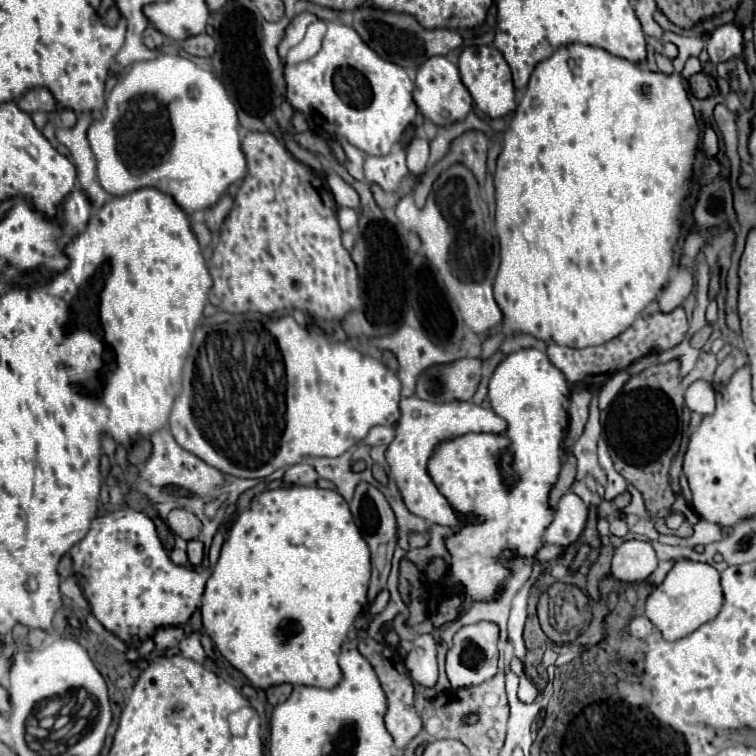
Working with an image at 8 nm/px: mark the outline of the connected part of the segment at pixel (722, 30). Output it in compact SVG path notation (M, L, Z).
M724 24L718 26L710 36L708 36L708 46L706 46L710 60L714 64L726 62L742 52L742 30L734 24Z

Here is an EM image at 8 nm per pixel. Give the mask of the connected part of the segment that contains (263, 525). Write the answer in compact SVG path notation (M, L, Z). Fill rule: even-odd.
M292 486L292 488L276 488L276 490L266 490L260 496L256 496L250 504L248 510L238 514L238 520L232 524L226 542L222 546L220 558L206 582L206 590L202 596L202 624L206 634L212 638L214 646L220 650L220 654L234 666L238 668L256 688L270 688L274 684L304 684L304 686L318 686L318 688L334 688L340 682L340 666L338 666L338 654L344 642L344 636L352 628L356 616L368 608L368 590L370 582L370 548L366 540L362 540L362 534L358 532L358 526L354 524L352 512L348 508L348 502L338 496L336 490L322 490L318 486Z

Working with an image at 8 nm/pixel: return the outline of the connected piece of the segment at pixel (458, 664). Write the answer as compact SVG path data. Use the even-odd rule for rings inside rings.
M484 620L464 626L454 634L452 646L448 648L446 654L446 674L452 688L478 686L490 680L498 672L498 638L500 638L498 624L484 622Z

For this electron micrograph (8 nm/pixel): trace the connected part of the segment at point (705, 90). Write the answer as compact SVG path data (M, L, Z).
M694 74L694 76L688 80L688 84L690 84L692 96L698 96L698 98L706 98L706 96L712 92L710 82L708 82L708 76L704 76L704 74Z

